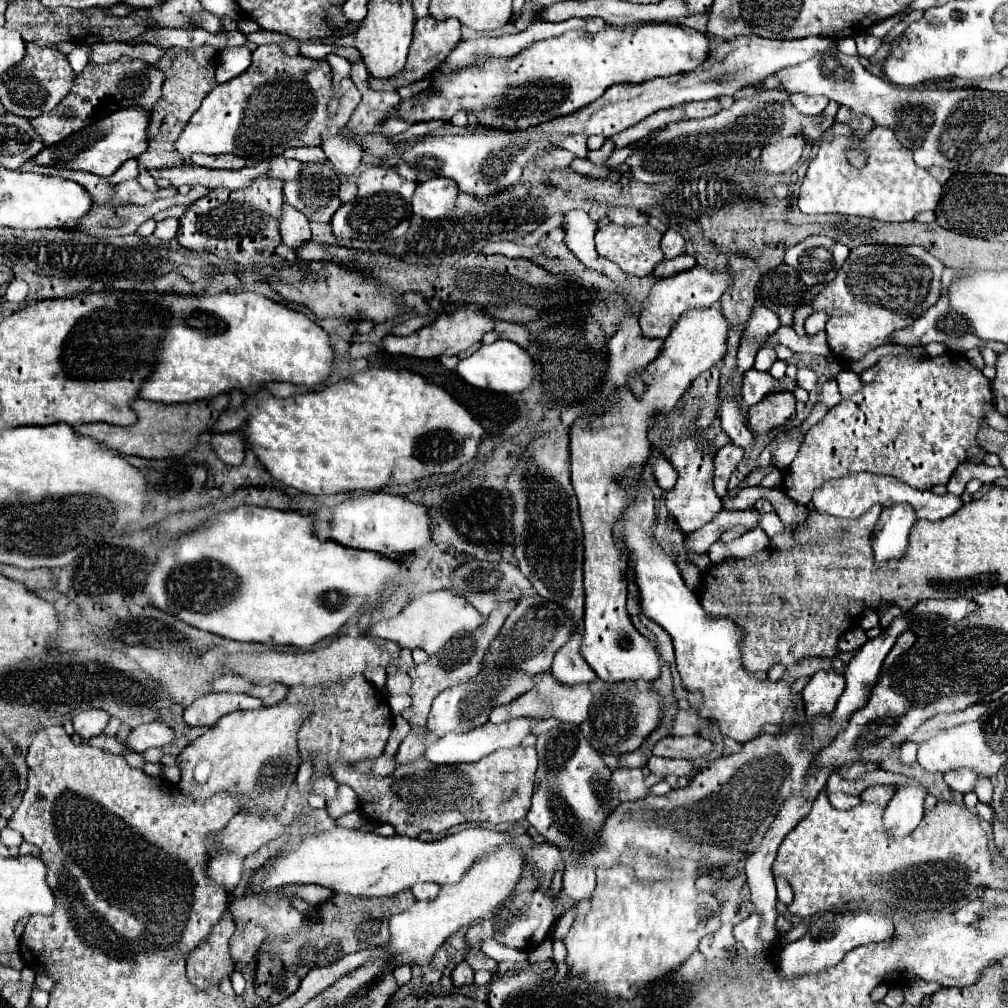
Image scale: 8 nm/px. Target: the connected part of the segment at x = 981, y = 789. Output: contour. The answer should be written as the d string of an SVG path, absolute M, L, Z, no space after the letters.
M985 776L977 778L977 782L975 782L975 788L973 788L973 792L975 792L977 796L979 796L979 800L981 800L981 802L985 802L985 804L991 804L991 794L993 794L993 786L991 786L989 778L985 778Z

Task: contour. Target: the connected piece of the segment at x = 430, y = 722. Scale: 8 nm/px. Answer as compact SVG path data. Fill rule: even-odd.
M499 667L485 668L478 676L471 678L467 684L461 684L457 688L449 688L441 692L431 706L429 718L427 718L427 730L445 736L445 732L467 732L487 722L491 708L509 704L525 690L525 678L521 672L513 672L511 668ZM501 670L501 672L500 672Z

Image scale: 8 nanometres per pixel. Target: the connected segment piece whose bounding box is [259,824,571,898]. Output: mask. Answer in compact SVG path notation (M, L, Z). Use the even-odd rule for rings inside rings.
M513 826L509 832L495 832L487 828L467 828L457 834L449 834L435 842L423 842L419 838L409 838L403 834L395 836L377 836L373 832L333 828L311 836L301 842L297 852L291 852L275 860L275 866L261 882L259 890L273 890L287 884L319 884L333 892L343 892L351 896L393 896L401 890L411 888L417 882L435 882L435 884L457 884L467 868L485 854L501 846L515 846L529 870L537 880L549 878L557 868L565 866L571 860L567 850L555 848L555 844L537 844L525 832L523 826Z

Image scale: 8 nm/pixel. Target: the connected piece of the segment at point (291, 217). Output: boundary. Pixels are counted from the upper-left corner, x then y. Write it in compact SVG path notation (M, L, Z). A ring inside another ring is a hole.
M289 204L283 206L283 218L281 218L281 240L287 244L291 250L301 248L311 240L311 230L309 230L309 220Z

